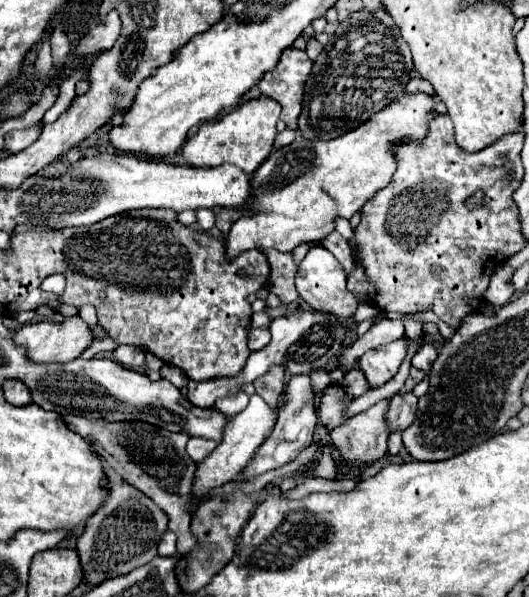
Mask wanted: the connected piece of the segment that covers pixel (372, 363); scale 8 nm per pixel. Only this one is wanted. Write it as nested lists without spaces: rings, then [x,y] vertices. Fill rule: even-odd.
[[[404,338],[390,342],[388,346],[378,346],[376,350],[366,352],[358,360],[358,368],[362,370],[368,386],[378,388],[384,382],[388,382],[398,372],[398,366],[404,360],[404,354],[406,354]]]

